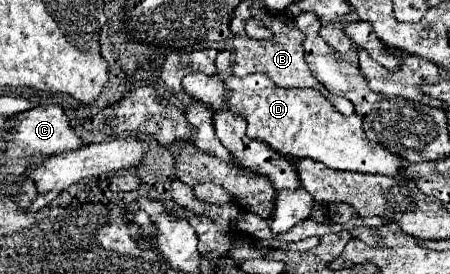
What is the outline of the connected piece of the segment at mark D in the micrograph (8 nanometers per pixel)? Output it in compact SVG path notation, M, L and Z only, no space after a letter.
M265 74L235 76L225 80L229 86L227 108L233 114L243 114L247 120L247 134L253 140L269 144L275 152L289 158L311 158L335 170L399 176L403 160L391 154L377 142L371 142L361 126L357 114L343 116L327 98L313 88L279 88Z

